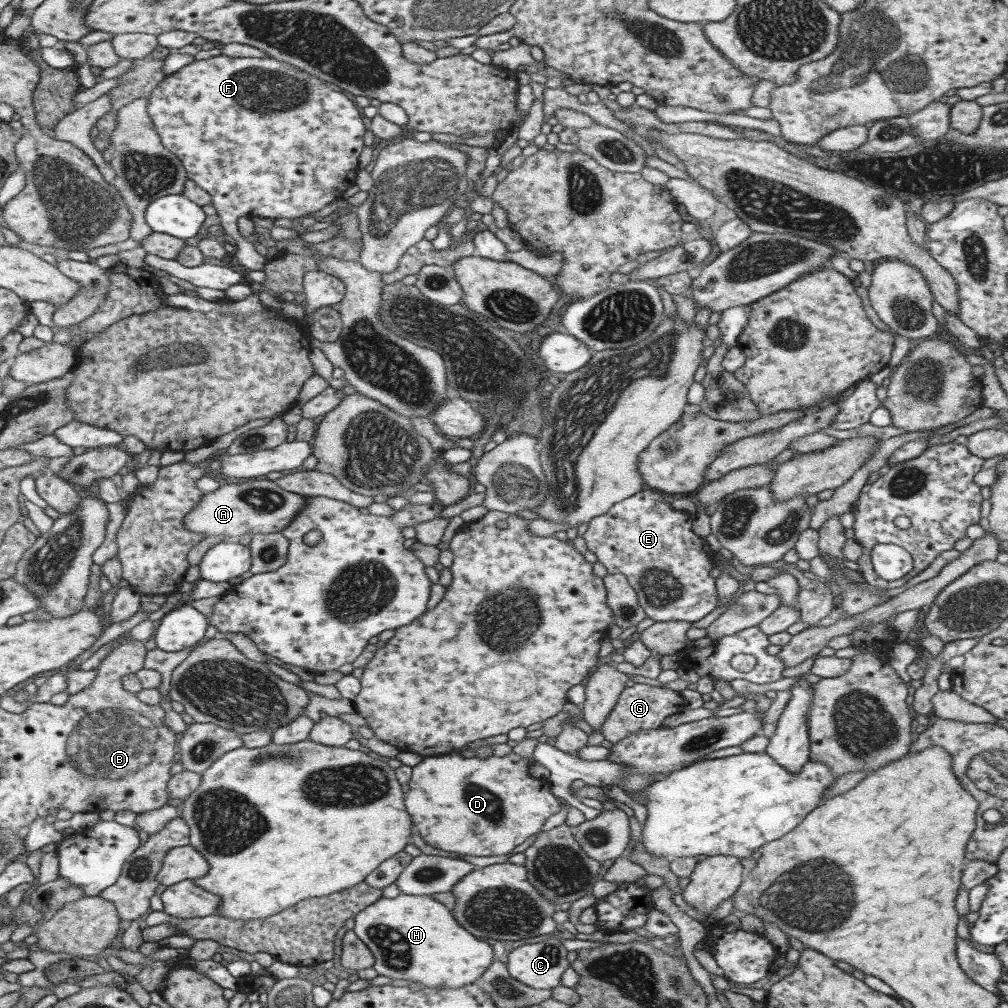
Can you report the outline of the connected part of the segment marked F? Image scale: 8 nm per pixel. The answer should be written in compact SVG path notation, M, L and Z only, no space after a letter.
M223 55L205 58L205 60L195 60L187 66L179 68L177 72L164 78L153 88L147 100L147 115L153 123L155 132L159 135L161 144L169 149L181 162L187 179L191 180L197 187L203 189L210 196L210 204L216 210L219 217L224 236L236 245L233 259L247 270L263 270L267 262L265 256L259 255L251 243L245 242L239 235L237 219L242 216L259 216L259 218L297 218L307 216L311 212L317 212L325 208L332 200L339 199L349 186L353 186L358 171L357 157L363 148L363 133L365 126L359 116L359 110L353 102L343 92L330 84L325 84L315 76L307 74L289 64L265 57L227 57Z

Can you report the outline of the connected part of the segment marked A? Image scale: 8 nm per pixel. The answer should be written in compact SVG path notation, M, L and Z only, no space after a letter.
M265 478L251 479L239 484L219 485L219 488L204 494L195 508L183 518L183 527L203 537L217 536L229 540L244 534L273 534L287 528L303 508L303 496L287 492Z

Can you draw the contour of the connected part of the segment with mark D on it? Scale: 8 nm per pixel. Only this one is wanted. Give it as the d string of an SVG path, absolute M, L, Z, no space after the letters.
M457 752L422 758L411 767L407 792L403 798L414 832L419 834L427 846L445 852L469 856L509 854L559 810L560 804L551 794L549 784L527 773L527 766L532 762L532 758L529 760L512 752L500 757L491 755L487 759L463 758Z

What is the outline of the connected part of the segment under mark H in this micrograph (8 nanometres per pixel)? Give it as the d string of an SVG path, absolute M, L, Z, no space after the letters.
M399 893L394 898L381 897L373 904L360 910L354 917L352 931L373 955L373 970L377 976L387 976L392 980L410 980L417 986L426 988L460 988L477 982L485 969L492 963L491 945L485 940L475 938L460 924L455 922L443 904L431 899L429 895L409 895Z

